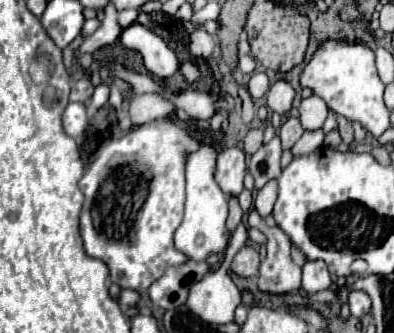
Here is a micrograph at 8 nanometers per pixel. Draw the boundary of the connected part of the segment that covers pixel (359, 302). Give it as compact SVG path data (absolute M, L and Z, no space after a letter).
M351 291L349 293L349 307L351 307L351 315L363 317L371 309L371 299L363 291Z

